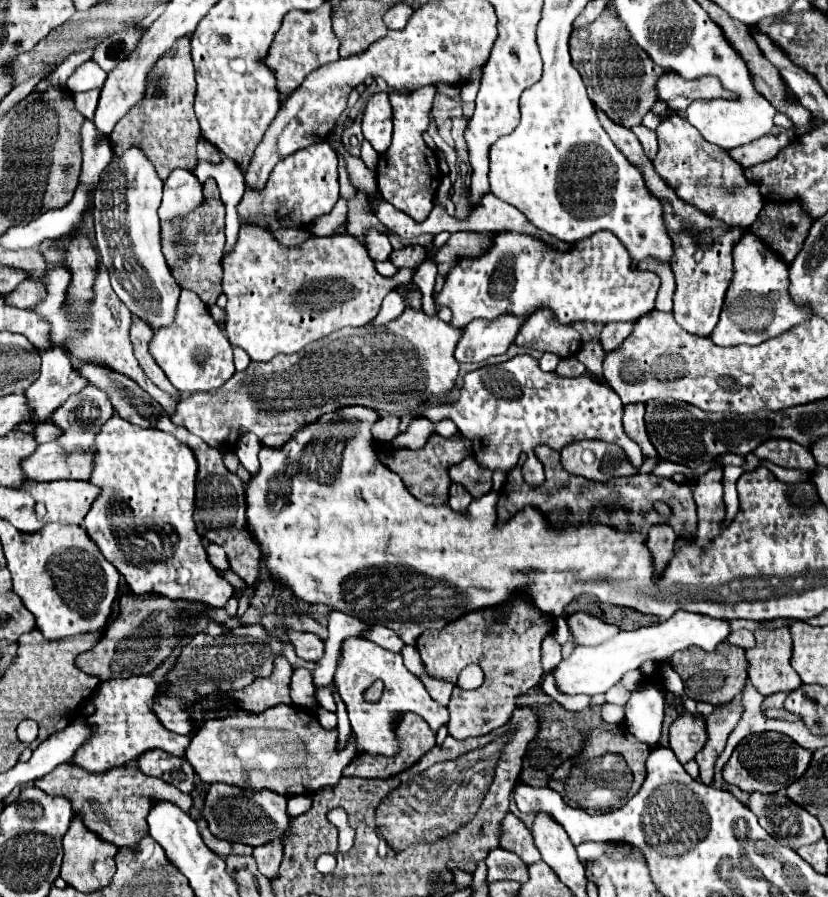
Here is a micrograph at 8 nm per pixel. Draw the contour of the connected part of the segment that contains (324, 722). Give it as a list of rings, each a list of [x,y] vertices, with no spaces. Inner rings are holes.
[[[318,707],[318,721],[320,721],[322,727],[332,729],[332,727],[336,727],[336,713],[326,711],[324,707]]]

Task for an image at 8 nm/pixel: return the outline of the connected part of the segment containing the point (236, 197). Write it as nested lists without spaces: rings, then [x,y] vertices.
[[[222,157],[218,165],[210,165],[200,161],[196,177],[200,181],[206,181],[208,177],[214,177],[222,195],[222,201],[226,205],[226,253],[232,249],[232,245],[238,239],[240,219],[236,217],[236,205],[240,203],[244,195],[244,175],[236,167],[234,161]]]

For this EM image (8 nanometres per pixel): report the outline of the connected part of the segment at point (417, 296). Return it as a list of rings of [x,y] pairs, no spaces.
[[[404,287],[404,289],[396,289],[396,291],[402,293],[402,297],[404,297],[404,301],[406,301],[408,307],[420,309],[420,301],[422,301],[420,289],[416,289],[416,287]]]

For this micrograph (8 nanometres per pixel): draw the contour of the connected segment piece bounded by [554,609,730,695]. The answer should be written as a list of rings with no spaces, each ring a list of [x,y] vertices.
[[[678,609],[668,621],[642,627],[636,631],[620,631],[614,639],[598,645],[598,647],[576,647],[572,655],[554,669],[556,685],[562,693],[586,693],[586,695],[598,695],[606,693],[610,687],[614,687],[620,677],[626,671],[638,669],[646,659],[652,661],[668,661],[676,651],[688,649],[690,645],[698,645],[706,651],[712,651],[722,639],[728,637],[728,621],[724,619],[712,619],[708,615],[696,615],[688,613],[684,609]]]

